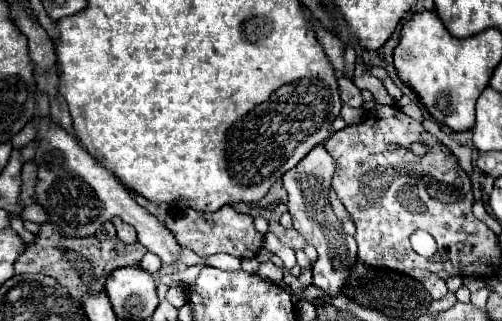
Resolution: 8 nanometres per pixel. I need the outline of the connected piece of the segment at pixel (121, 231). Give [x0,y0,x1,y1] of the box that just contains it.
[112,218,136,244]

